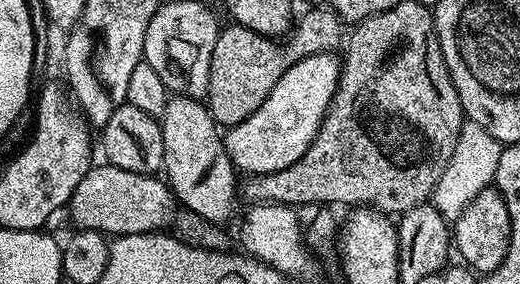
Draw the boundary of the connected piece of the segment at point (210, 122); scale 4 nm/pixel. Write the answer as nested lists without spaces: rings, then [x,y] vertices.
[[[170,97],[159,119],[163,132],[164,177],[173,197],[186,211],[220,224],[237,210],[239,174],[227,156],[223,134],[210,114],[208,105],[195,98]]]

